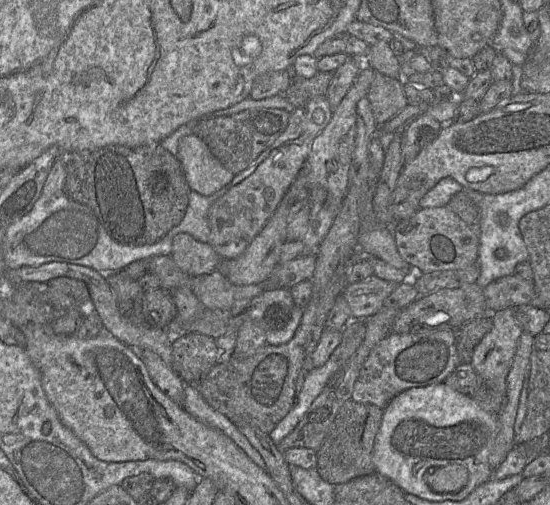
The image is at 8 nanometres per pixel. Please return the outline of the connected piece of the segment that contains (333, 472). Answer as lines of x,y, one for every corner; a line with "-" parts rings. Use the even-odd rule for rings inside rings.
345,401
333,418
329,432
317,450
316,469
327,482
337,485
375,472
372,451
383,410
368,403

